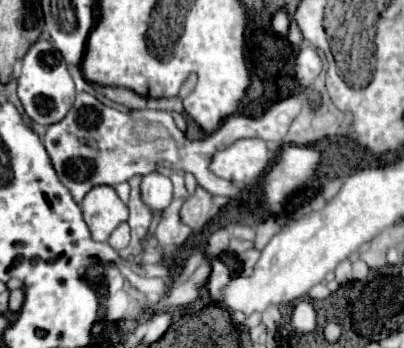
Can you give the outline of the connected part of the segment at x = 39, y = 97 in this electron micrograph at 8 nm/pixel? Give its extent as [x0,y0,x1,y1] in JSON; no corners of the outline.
[18,38,76,126]

